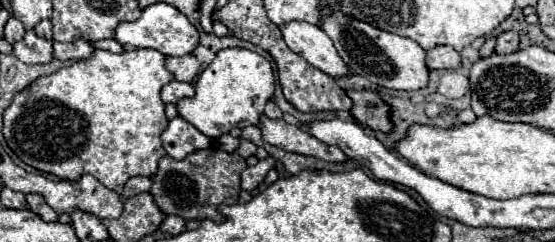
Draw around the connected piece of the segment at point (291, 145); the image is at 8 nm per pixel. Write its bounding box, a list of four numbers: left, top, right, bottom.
[261,115,347,163]

